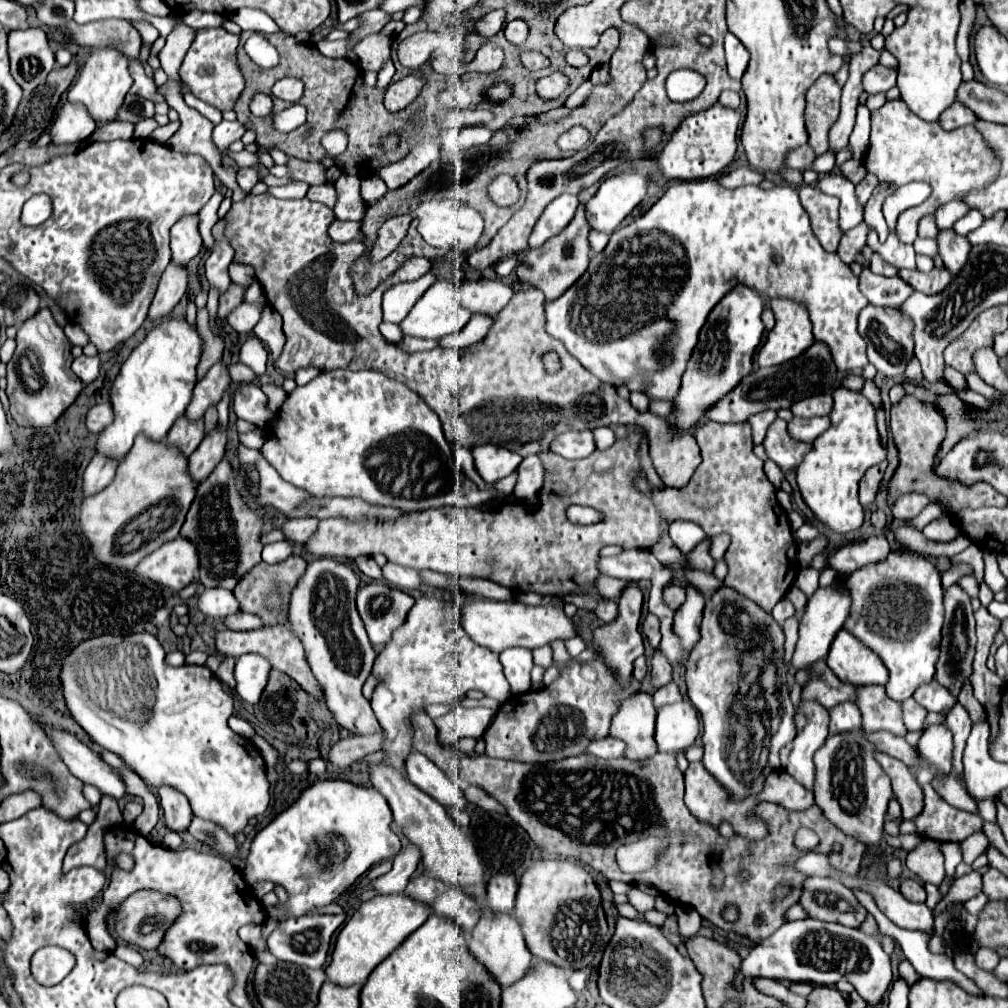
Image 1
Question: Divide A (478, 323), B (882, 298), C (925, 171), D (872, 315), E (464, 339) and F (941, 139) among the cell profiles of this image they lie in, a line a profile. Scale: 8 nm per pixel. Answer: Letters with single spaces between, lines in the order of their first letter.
A E
B
C F
D

